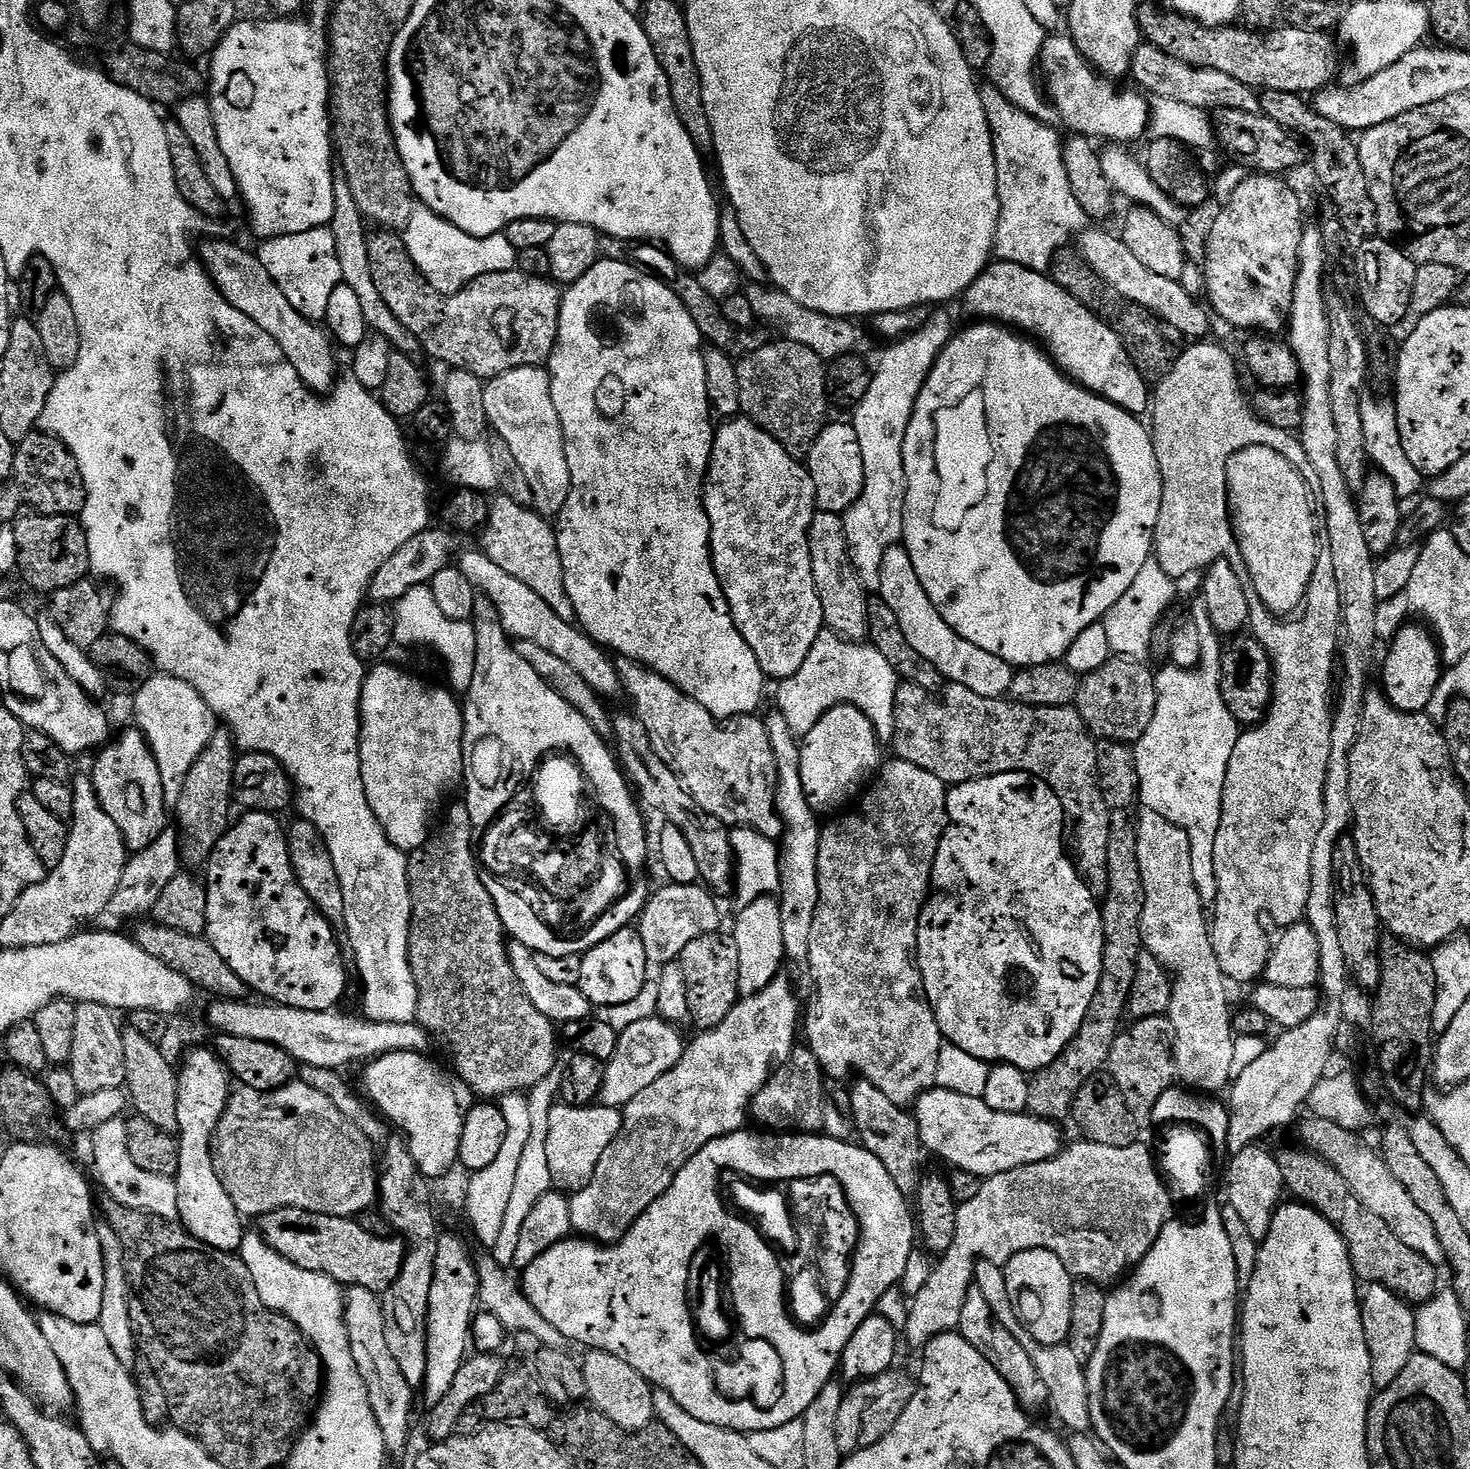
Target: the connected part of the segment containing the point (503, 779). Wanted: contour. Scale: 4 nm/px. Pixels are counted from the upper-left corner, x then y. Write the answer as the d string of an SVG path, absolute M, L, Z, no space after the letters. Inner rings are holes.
M477 595L472 611L471 625L476 639L476 665L474 666L474 682L470 682L470 690L466 693L466 699L462 704L464 709L462 791L469 796L472 816L475 817L477 826L480 827L478 838L484 843L476 851L476 862L480 866L480 876L484 879L486 890L498 910L505 933L515 943L526 945L533 954L579 956L598 942L605 940L614 929L631 925L646 903L646 892L633 887L629 891L628 897L623 899L623 904L614 910L614 914L607 916L606 922L600 923L598 930L594 934L590 934L590 938L586 938L586 942L577 942L576 944L561 942L552 936L552 932L548 927L545 927L545 924L540 924L540 920L536 920L536 916L532 916L532 912L528 912L528 908L524 908L524 904L520 904L520 900L516 900L516 896L511 896L506 891L506 886L514 884L514 874L510 874L510 872L504 874L502 856L509 846L570 846L570 842L583 841L585 839L583 828L600 830L598 810L602 808L603 799L604 804L608 804L608 812L612 812L612 816L616 816L616 828L620 831L620 844L615 851L621 861L625 865L644 864L648 860L648 844L646 841L640 840L644 836L644 816L640 813L641 805L638 803L614 752L614 757L612 757L611 750L604 745L607 744L605 737L599 736L594 730L594 726L590 726L590 722L586 722L586 718L582 718L582 714L578 714L578 710L574 710L574 706L570 706L570 702L563 700L550 685L542 682L542 678L538 674L534 674L534 666L530 666L530 662L526 662L526 658L522 658L522 654L516 652L513 641L504 632L498 610L488 596ZM552 744L568 744L568 747L575 750L576 756L580 756L580 760L584 760L584 768L588 768L588 776L592 776L592 784L584 781L584 778L580 776L580 766L574 766L564 760L556 760L556 762L546 764L542 774L532 770L532 774L526 778L526 782L521 782L520 776L524 776L524 772L528 772L528 768L532 768L539 752L544 751L544 748L552 747ZM516 784L520 784L520 786L518 786L514 798L506 804L506 808L496 816L496 820L492 824L484 826L484 820L488 820L488 816L492 816L492 812L496 812L496 808L500 808L500 804L504 804L504 800L508 800L508 796L512 796L512 788L516 788Z

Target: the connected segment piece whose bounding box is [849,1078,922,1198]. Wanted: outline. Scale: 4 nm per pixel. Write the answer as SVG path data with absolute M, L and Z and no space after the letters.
M860 1078L855 1082L853 1088L850 1088L849 1095L858 1140L861 1140L866 1148L865 1153L876 1159L879 1167L890 1174L904 1197L915 1197L922 1179L922 1171L920 1172L922 1145L920 1136L917 1134L915 1115L905 1107L891 1102L882 1090L878 1090L868 1080Z

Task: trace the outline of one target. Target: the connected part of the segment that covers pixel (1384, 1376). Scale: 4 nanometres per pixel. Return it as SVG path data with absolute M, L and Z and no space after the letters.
M1373 1284L1367 1291L1368 1293L1363 1293L1360 1302L1360 1317L1366 1334L1366 1346L1370 1350L1372 1387L1379 1390L1390 1386L1390 1382L1394 1382L1394 1378L1398 1378L1398 1374L1402 1374L1402 1369L1406 1366L1406 1362L1410 1362L1410 1358L1417 1351L1416 1313L1413 1305L1409 1304L1407 1300L1396 1296L1389 1288L1384 1288L1381 1284Z

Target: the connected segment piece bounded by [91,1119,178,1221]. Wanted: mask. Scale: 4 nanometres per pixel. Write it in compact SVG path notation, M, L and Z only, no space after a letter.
M123 1119L106 1122L106 1126L98 1126L91 1133L92 1160L96 1163L96 1176L100 1179L101 1186L108 1191L105 1193L122 1206L139 1212L149 1212L152 1216L163 1220L175 1221L178 1210L175 1179L162 1174L150 1174L134 1166L134 1158L130 1158L125 1134L126 1123Z

